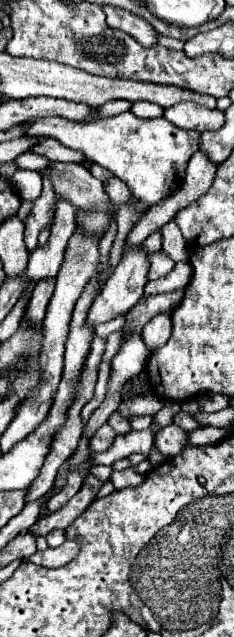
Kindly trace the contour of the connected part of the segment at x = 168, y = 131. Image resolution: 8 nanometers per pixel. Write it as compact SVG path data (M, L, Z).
M119 113L115 117L103 117L95 121L69 121L63 117L41 117L27 125L27 135L47 135L59 139L63 145L83 151L91 161L111 171L123 183L127 183L131 191L131 201L125 205L117 205L115 223L117 235L111 249L111 269L103 275L105 279L111 275L113 267L121 261L121 255L127 245L127 233L133 229L135 221L155 203L169 197L179 189L185 177L187 161L195 151L199 151L199 131L183 131L175 129L167 119L139 119L133 113Z

